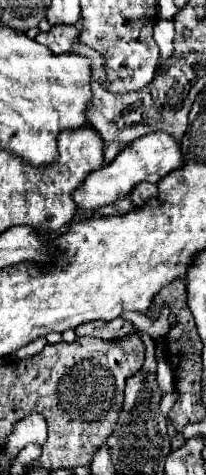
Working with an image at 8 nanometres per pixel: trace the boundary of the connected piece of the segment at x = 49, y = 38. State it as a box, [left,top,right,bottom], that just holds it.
[36,26,78,54]

